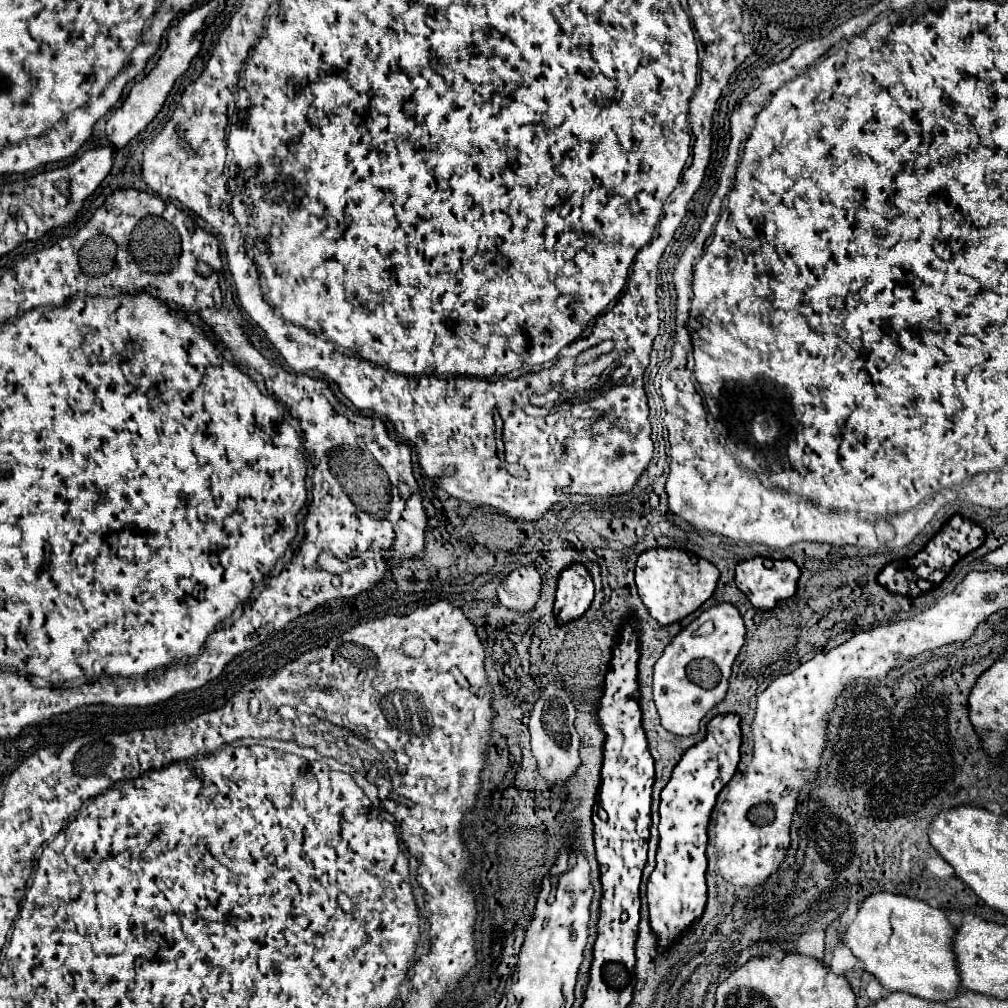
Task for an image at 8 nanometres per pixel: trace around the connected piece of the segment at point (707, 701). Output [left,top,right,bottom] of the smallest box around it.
[653,604,745,736]

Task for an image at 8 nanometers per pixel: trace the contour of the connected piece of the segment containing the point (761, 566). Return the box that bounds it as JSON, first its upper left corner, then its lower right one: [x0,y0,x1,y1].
[735,558,799,610]

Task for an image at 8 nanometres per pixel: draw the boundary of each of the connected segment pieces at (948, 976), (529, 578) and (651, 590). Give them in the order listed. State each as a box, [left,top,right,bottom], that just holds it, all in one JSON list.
[[843,892,961,1002],[497,568,541,614],[635,548,719,626]]

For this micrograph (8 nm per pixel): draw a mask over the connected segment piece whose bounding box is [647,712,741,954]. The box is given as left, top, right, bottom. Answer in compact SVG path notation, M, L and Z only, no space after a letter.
M719 714L707 724L703 742L691 746L673 770L671 780L661 792L661 842L657 848L657 866L647 884L649 924L657 936L657 952L667 952L705 910L707 886L707 824L717 794L733 778L739 764L741 718L737 714Z

